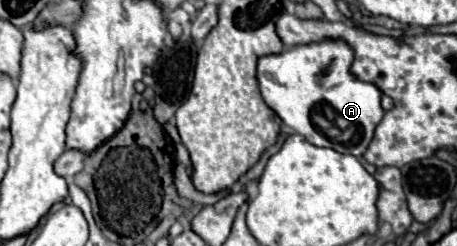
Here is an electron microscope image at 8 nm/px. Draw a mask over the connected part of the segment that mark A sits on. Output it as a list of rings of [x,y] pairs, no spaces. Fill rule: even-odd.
[[[324,41],[324,43],[310,43],[292,47],[278,55],[266,55],[258,61],[258,85],[266,105],[296,133],[304,135],[316,147],[328,147],[338,153],[348,153],[354,157],[362,157],[368,149],[374,129],[380,123],[384,111],[380,107],[382,91],[372,85],[358,81],[350,73],[352,63],[352,49],[344,41]]]

